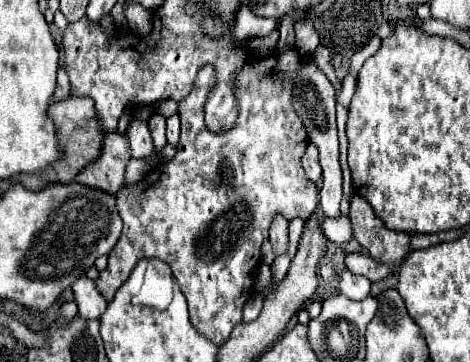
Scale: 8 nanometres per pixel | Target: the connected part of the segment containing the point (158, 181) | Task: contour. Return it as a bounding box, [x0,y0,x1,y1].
[96,47,318,345]

